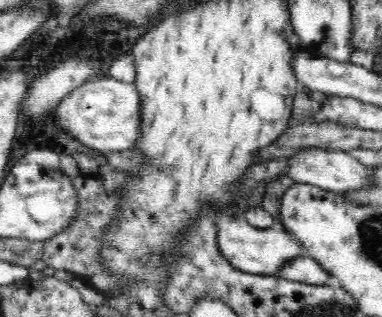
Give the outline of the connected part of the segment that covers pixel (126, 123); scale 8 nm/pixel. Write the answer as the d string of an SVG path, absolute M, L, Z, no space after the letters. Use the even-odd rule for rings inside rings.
M108 75L90 80L71 91L55 109L55 122L70 137L94 151L124 151L135 147L139 139L140 105L134 83L118 81Z

